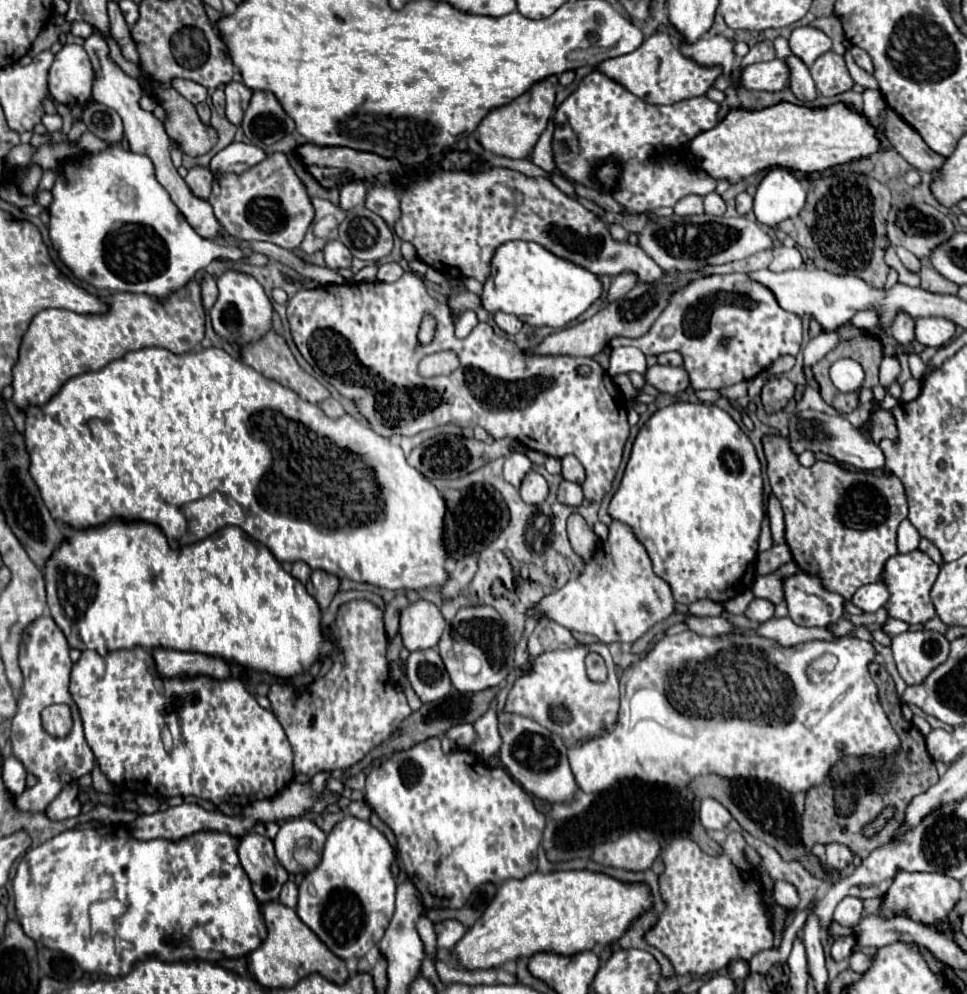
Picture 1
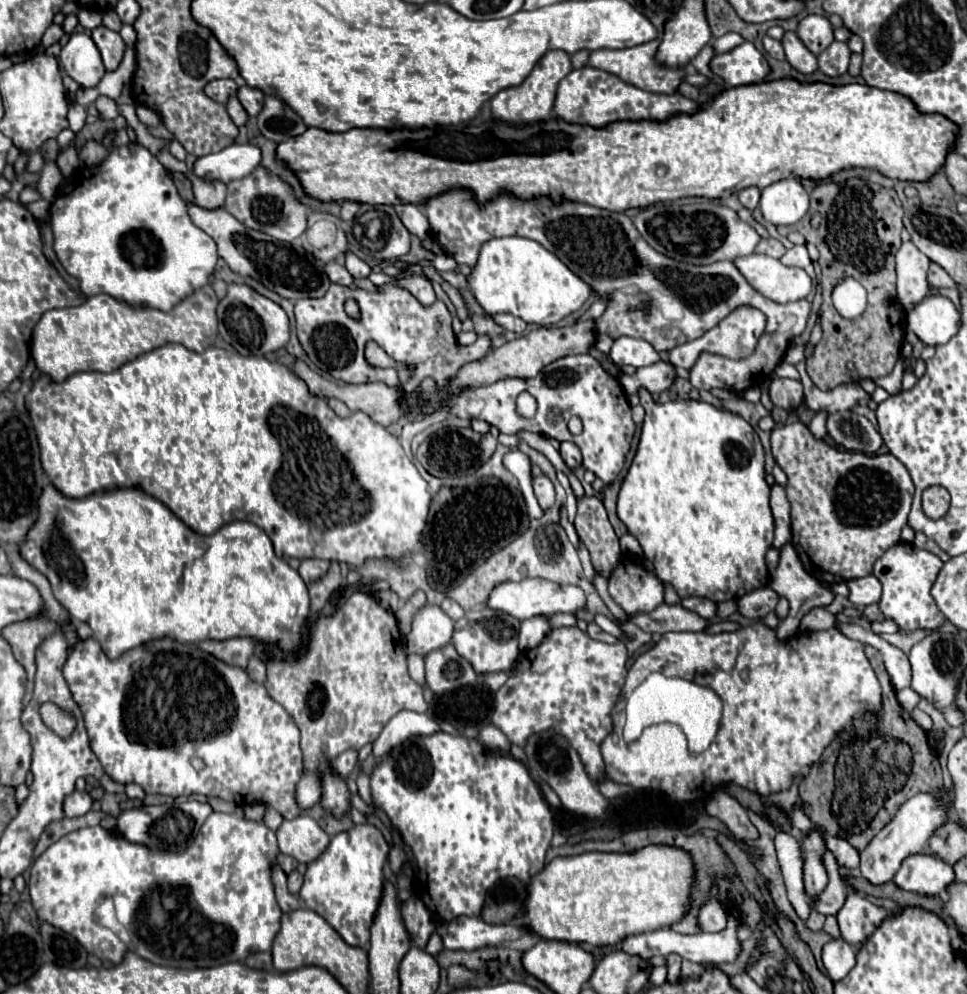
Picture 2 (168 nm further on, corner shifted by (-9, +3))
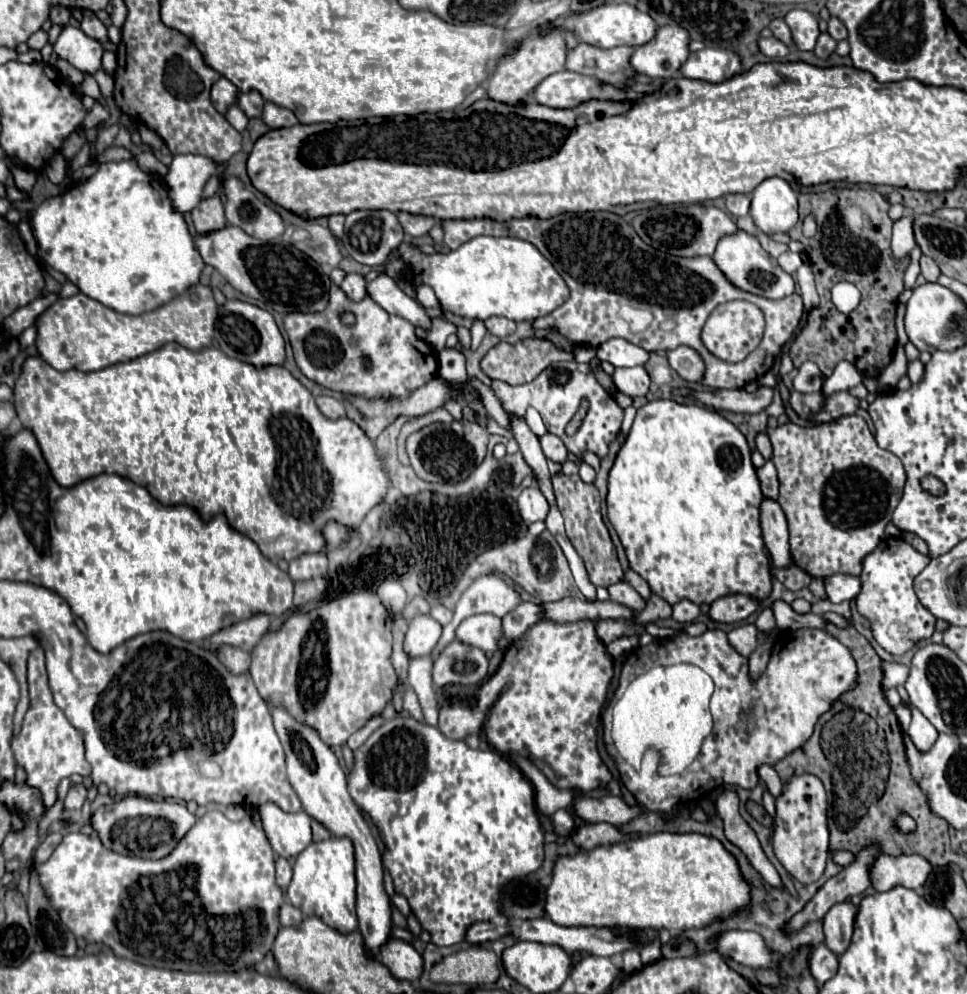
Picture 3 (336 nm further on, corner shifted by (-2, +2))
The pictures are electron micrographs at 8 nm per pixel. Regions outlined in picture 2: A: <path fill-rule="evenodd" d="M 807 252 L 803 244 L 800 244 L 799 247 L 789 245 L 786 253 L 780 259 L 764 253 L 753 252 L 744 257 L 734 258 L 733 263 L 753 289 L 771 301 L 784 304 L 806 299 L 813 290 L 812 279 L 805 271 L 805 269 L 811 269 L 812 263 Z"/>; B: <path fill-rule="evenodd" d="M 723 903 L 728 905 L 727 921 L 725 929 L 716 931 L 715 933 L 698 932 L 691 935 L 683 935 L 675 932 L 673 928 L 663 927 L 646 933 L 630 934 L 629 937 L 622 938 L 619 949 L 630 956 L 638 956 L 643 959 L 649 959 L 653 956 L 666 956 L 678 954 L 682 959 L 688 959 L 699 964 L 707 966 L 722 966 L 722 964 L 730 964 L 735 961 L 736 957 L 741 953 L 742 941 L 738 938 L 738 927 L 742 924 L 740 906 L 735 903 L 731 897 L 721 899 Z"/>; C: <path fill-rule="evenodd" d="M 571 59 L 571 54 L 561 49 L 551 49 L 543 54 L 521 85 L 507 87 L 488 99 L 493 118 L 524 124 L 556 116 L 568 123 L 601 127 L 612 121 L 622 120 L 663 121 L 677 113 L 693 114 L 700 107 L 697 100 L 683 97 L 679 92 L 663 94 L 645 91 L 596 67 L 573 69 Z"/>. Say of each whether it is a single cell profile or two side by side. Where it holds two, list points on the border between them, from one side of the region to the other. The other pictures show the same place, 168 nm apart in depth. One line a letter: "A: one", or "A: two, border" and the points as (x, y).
A: two, border (779, 260), (787, 265), (797, 266), (804, 270)
B: one
C: two, border (572, 68), (556, 86), (551, 110), (552, 115)

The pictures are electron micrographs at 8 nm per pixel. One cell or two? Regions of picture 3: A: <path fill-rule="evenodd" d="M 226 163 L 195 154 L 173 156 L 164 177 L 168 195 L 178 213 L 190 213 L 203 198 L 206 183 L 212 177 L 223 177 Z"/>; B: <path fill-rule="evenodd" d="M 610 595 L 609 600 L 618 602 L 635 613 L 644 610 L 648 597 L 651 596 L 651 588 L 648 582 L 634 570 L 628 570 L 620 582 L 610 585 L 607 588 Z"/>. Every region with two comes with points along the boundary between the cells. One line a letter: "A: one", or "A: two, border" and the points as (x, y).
A: one
B: two, border (622, 579), (627, 581), (646, 601)

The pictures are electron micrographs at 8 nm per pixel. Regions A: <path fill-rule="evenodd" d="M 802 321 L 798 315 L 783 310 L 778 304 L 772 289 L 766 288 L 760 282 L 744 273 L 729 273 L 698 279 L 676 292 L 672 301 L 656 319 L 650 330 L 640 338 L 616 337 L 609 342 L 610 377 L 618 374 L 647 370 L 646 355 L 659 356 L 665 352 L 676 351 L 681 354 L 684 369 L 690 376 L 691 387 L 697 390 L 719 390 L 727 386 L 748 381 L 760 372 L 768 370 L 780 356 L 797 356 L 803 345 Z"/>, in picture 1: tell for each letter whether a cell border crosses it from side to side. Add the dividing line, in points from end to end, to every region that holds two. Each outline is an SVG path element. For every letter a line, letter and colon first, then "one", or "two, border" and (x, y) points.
A: two, border (610, 349), (630, 345), (637, 347), (645, 355)

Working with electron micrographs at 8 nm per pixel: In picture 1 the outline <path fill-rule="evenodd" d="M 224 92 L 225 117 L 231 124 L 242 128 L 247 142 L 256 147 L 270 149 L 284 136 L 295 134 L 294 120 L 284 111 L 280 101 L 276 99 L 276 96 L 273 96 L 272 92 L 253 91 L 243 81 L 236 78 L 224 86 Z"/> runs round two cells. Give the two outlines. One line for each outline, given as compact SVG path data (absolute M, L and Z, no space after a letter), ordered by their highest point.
M234 78L224 86L224 92L225 117L231 124L239 127L250 99L252 99L253 90L248 88L248 85L244 84L243 81Z
M253 91L239 127L247 142L266 149L284 136L295 134L294 120L270 91Z

